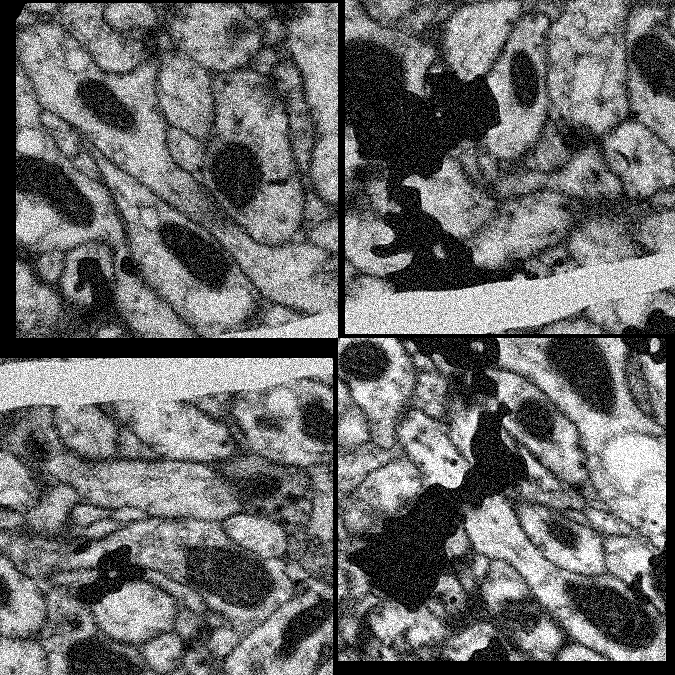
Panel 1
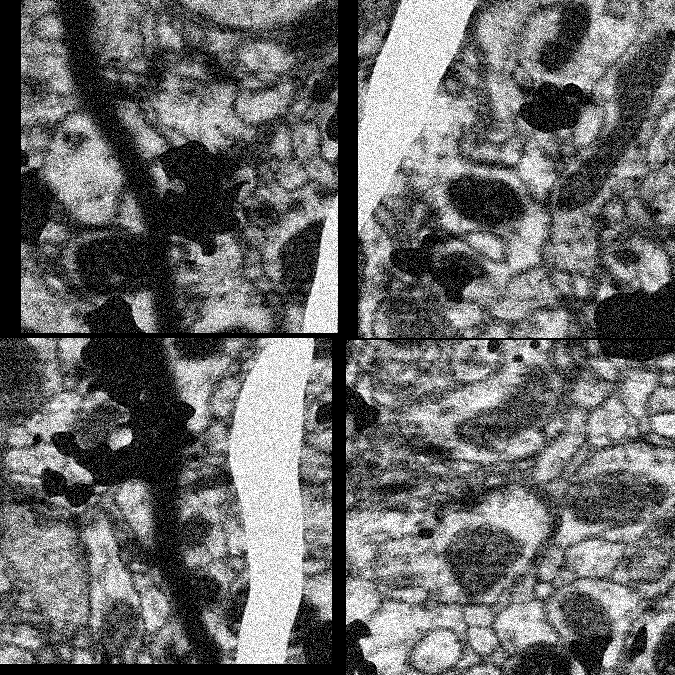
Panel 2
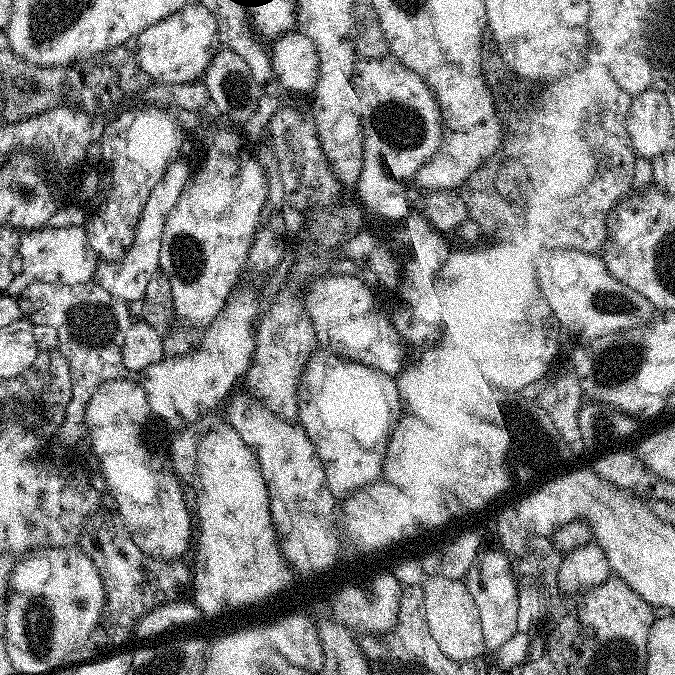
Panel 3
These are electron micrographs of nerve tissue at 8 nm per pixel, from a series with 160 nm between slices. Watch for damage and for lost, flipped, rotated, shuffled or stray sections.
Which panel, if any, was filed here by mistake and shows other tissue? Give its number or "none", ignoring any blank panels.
2

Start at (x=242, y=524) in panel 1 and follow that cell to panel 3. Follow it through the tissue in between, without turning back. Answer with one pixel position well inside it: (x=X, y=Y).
(x=143, y=345)

